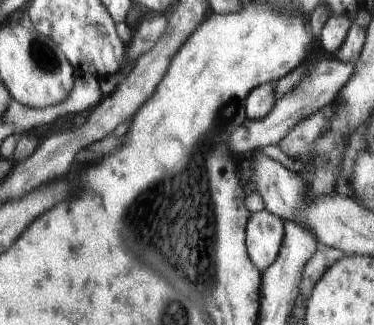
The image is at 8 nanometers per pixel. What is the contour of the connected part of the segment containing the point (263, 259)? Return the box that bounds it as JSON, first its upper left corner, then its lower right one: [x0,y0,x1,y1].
[246,208,285,272]

